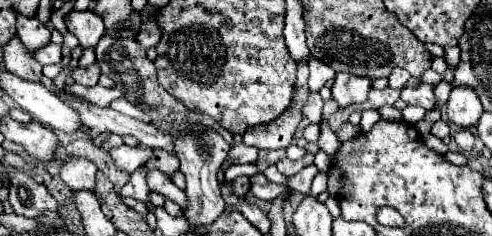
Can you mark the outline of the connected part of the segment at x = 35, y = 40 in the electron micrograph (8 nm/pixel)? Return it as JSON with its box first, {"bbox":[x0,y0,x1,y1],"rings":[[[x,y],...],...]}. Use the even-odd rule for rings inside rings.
{"bbox":[17,17,51,51],"rings":[[[17,17],[17,37],[29,51],[51,43],[51,31],[37,17]]]}

